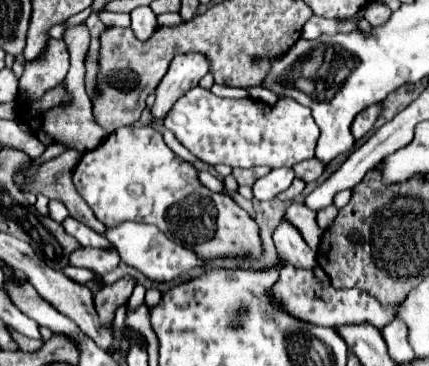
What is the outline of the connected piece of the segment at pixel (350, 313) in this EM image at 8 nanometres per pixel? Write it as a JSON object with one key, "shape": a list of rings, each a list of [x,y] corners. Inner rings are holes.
{"shape":[[[285,266],[281,270],[279,282],[273,288],[275,296],[281,300],[283,308],[291,314],[297,316],[299,320],[317,324],[317,326],[329,326],[329,328],[339,328],[339,326],[351,326],[351,324],[371,324],[373,328],[381,330],[385,324],[393,322],[393,318],[399,312],[401,304],[389,304],[383,306],[379,300],[369,296],[367,292],[361,292],[357,288],[349,290],[337,290],[329,282],[323,282],[315,276],[313,268],[293,268]]]}

